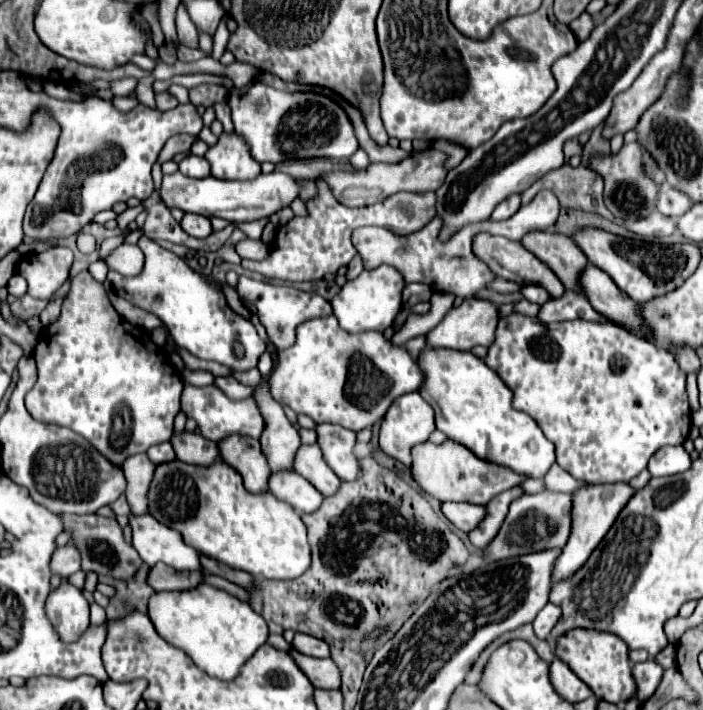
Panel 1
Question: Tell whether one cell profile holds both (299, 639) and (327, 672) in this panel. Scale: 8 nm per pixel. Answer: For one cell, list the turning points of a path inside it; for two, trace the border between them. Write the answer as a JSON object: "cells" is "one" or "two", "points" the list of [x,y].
{"cells":"two","points":[[293,647],[296,650],[298,650],[298,652],[301,652],[302,654],[307,654],[308,656],[313,656],[314,658],[330,657]]}

